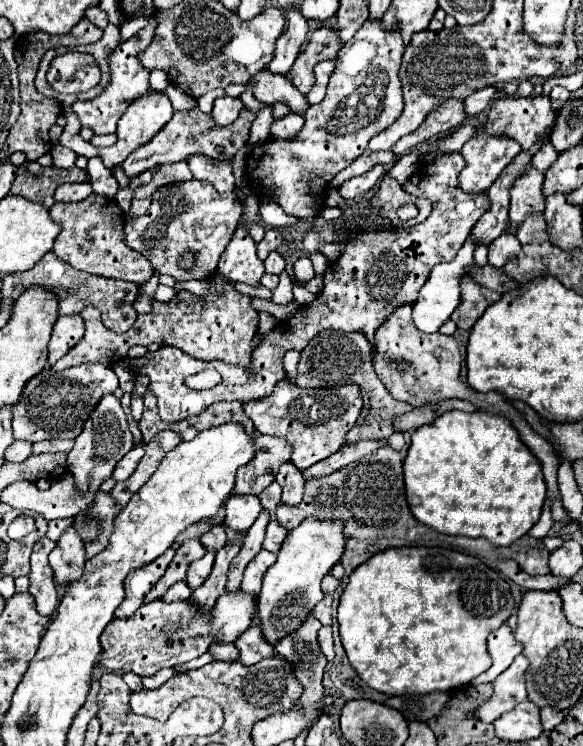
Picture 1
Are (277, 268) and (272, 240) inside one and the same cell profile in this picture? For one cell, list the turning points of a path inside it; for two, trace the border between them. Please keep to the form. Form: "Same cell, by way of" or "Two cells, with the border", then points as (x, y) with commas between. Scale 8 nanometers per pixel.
Two cells, with the border (264, 261), (267, 259), (267, 256), (269, 256), (271, 252), (278, 251)

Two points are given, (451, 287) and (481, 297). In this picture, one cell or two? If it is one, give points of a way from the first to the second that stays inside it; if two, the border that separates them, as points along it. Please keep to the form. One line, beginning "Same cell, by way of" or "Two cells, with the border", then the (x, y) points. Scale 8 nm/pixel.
Two cells, with the border (451, 319), (453, 312), (455, 312), (455, 310), (459, 307), (461, 301), (461, 280), (463, 279), (463, 276), (465, 276)

